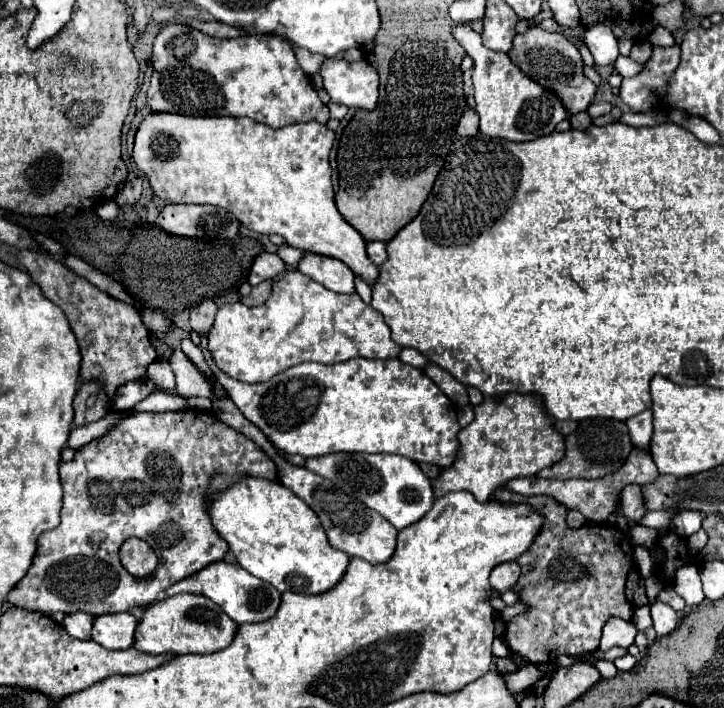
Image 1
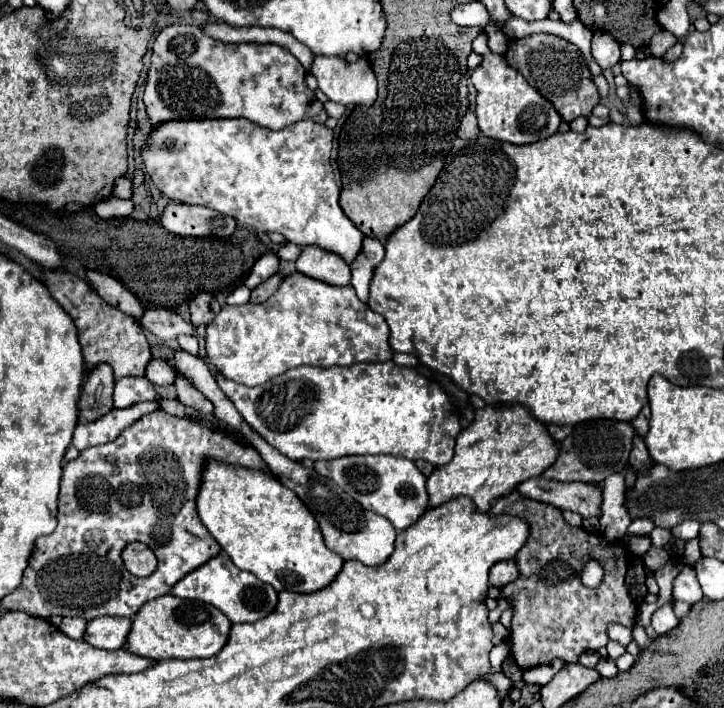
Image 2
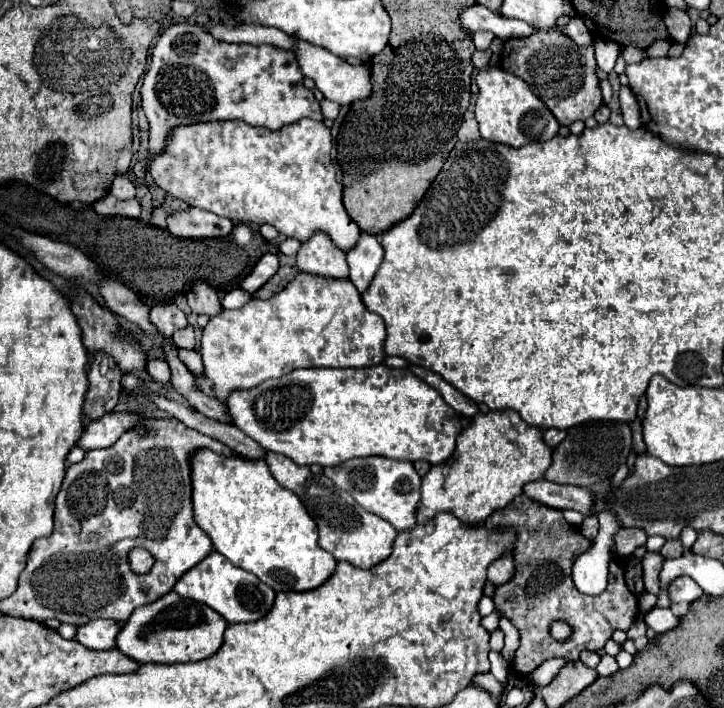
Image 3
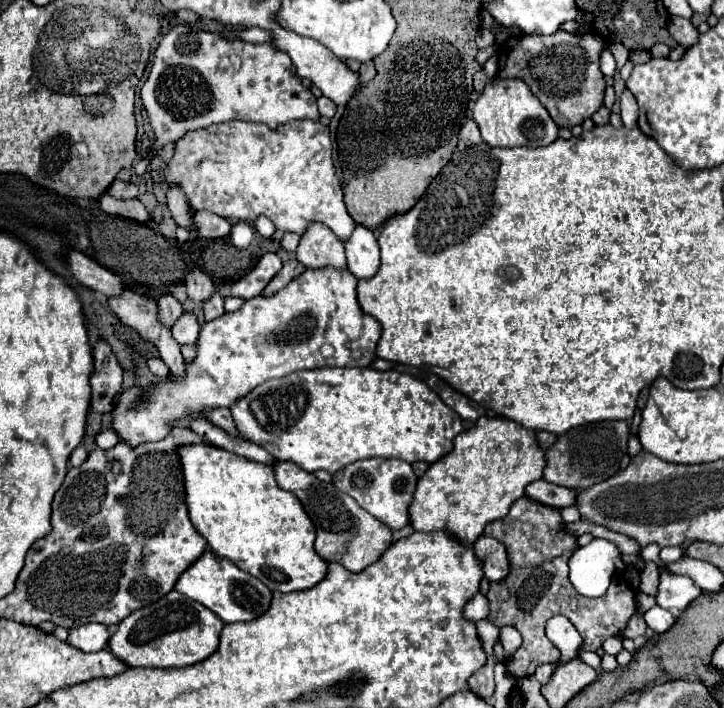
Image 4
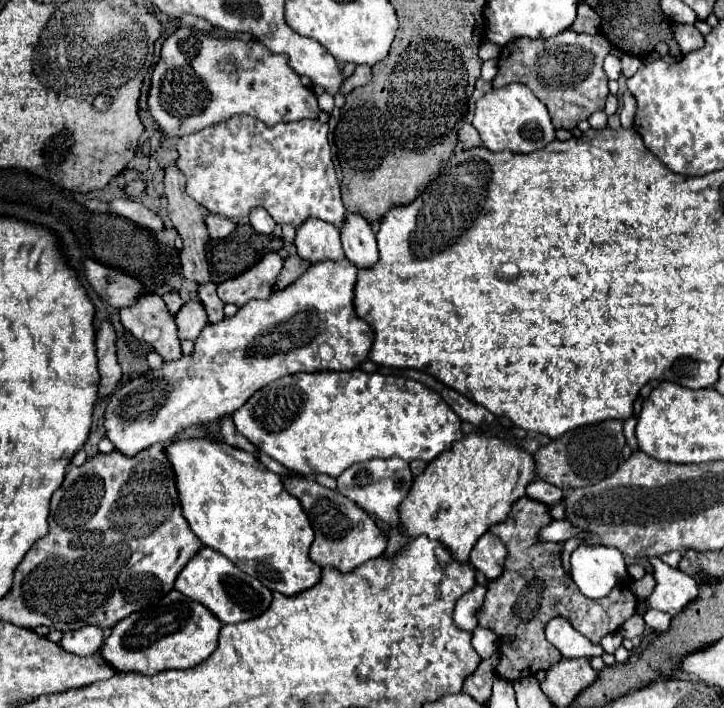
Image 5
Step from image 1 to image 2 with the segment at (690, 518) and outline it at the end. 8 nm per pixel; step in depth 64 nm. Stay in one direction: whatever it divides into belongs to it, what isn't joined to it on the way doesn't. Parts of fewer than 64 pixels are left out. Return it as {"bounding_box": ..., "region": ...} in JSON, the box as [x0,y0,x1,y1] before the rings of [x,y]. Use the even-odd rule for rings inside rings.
{"bounding_box":[670,520,700,534],"region":[[[684,520],[682,524],[674,526],[670,532],[672,534],[698,534],[698,530],[700,530],[700,522],[696,522],[696,520]]]}

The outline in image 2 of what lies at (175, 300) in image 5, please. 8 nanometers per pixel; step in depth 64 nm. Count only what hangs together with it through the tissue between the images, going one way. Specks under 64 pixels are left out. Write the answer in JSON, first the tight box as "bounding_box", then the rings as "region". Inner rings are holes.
{"bounding_box":[140,308,194,340],"region":[[[164,308],[146,310],[140,324],[162,340],[170,340],[180,334],[194,334],[194,326],[190,322],[184,322],[174,310],[164,310]]]}

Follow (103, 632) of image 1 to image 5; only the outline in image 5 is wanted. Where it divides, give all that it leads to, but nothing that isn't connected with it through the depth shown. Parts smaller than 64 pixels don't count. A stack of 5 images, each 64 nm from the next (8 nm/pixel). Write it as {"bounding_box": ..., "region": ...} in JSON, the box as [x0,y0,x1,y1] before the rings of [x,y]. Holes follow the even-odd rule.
{"bounding_box":[62,628,104,656],"region":[[[80,628],[80,630],[72,630],[72,632],[64,632],[64,638],[62,638],[62,648],[72,652],[72,654],[78,654],[78,656],[92,656],[96,654],[102,644],[104,644],[104,630],[100,628]]]}

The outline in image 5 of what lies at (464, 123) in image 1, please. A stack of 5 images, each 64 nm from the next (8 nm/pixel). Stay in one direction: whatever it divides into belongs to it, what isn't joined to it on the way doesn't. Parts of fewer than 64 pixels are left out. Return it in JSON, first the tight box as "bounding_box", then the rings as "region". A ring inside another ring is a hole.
{"bounding_box":[460,122,482,148],"region":[[[466,122],[466,124],[460,128],[460,142],[462,142],[464,148],[474,148],[474,146],[480,146],[480,144],[482,144],[476,128],[474,128],[470,122]]]}

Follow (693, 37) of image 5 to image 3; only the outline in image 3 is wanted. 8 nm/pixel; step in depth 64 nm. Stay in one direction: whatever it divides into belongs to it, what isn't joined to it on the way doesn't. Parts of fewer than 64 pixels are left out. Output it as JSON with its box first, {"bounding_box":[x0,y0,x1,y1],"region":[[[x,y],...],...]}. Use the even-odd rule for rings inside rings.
{"bounding_box":[664,8,692,44],"region":[[[668,8],[668,12],[664,14],[664,24],[666,24],[666,28],[670,32],[670,38],[674,42],[686,44],[686,40],[692,34],[692,22],[690,22],[690,18],[688,18],[688,14],[684,10]]]}

